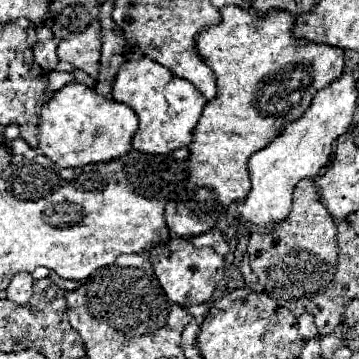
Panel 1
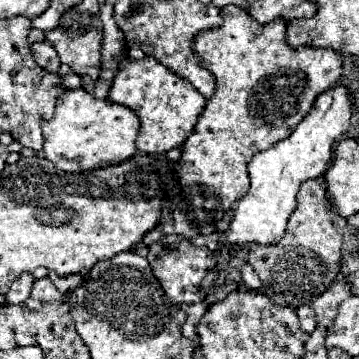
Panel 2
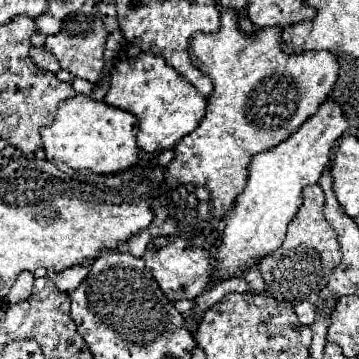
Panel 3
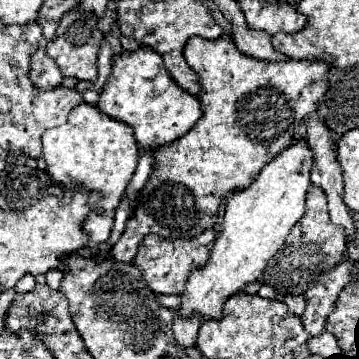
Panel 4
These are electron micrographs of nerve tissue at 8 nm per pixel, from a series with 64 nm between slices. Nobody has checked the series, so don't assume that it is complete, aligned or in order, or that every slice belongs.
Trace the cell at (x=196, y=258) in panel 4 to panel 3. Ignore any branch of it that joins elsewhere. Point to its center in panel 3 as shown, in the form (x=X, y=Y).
(x=182, y=271)

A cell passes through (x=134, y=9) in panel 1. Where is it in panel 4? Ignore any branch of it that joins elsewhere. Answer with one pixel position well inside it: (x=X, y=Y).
(x=166, y=24)

